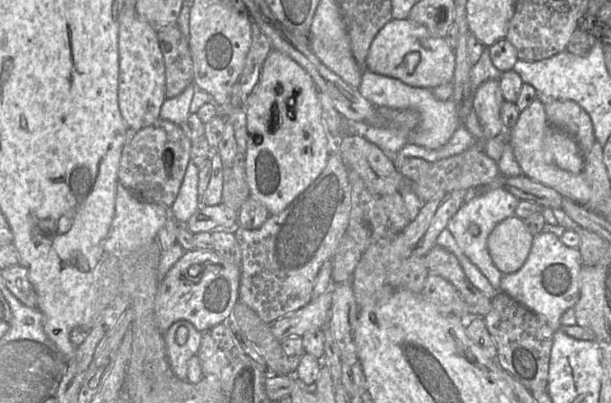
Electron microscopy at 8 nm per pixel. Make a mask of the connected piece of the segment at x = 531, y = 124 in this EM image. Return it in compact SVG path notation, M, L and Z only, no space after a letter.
M535 99L518 117L512 130L509 132L509 141L516 162L521 168L522 174L533 181L541 183L556 190L564 198L568 198L578 204L588 204L591 198L591 187L583 173L573 174L560 169L545 155L543 139L550 125L542 99Z

